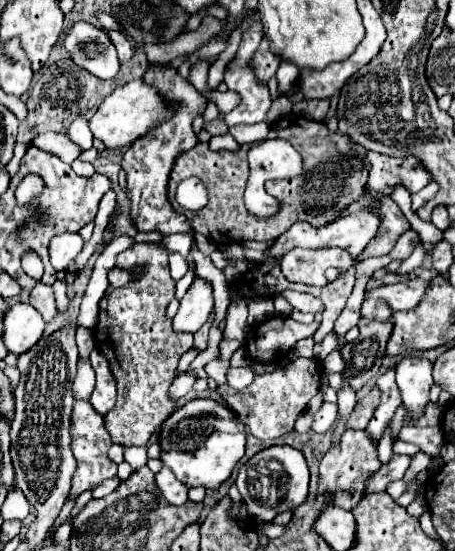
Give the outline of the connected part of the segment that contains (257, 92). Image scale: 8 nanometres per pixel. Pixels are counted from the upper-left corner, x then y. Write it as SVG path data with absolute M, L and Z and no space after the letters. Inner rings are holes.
M253 21L249 29L243 31L243 41L239 45L239 51L235 55L235 59L229 63L229 71L225 71L225 83L229 89L235 89L239 95L241 95L241 103L239 107L235 107L231 113L227 113L223 117L223 121L227 125L237 125L237 123L259 123L259 121L265 121L267 119L267 111L271 107L271 97L269 97L269 89L267 85L261 87L261 83L257 83L255 79L255 73L249 69L249 61L253 57L253 53L257 51L259 43L263 39L263 25L261 21Z

